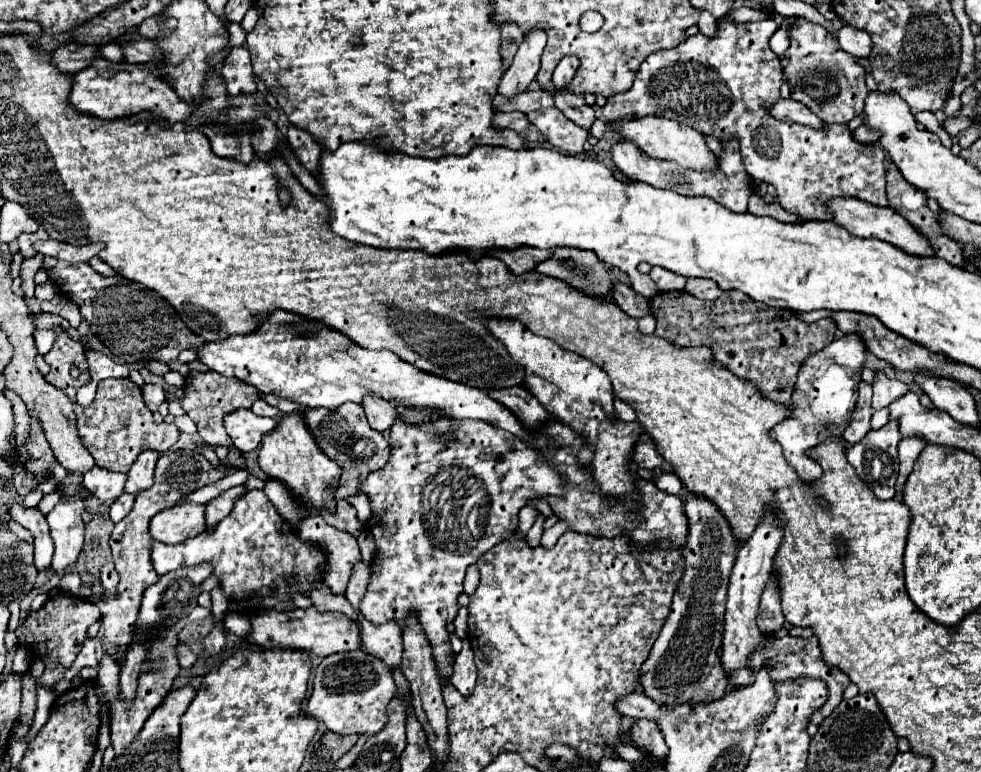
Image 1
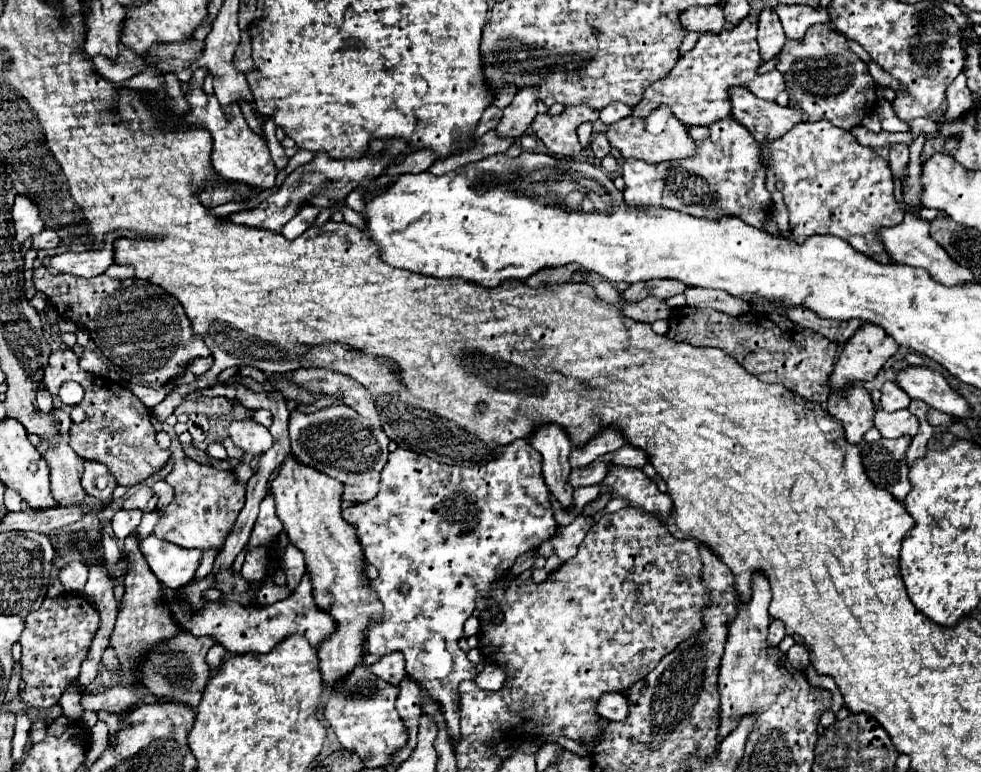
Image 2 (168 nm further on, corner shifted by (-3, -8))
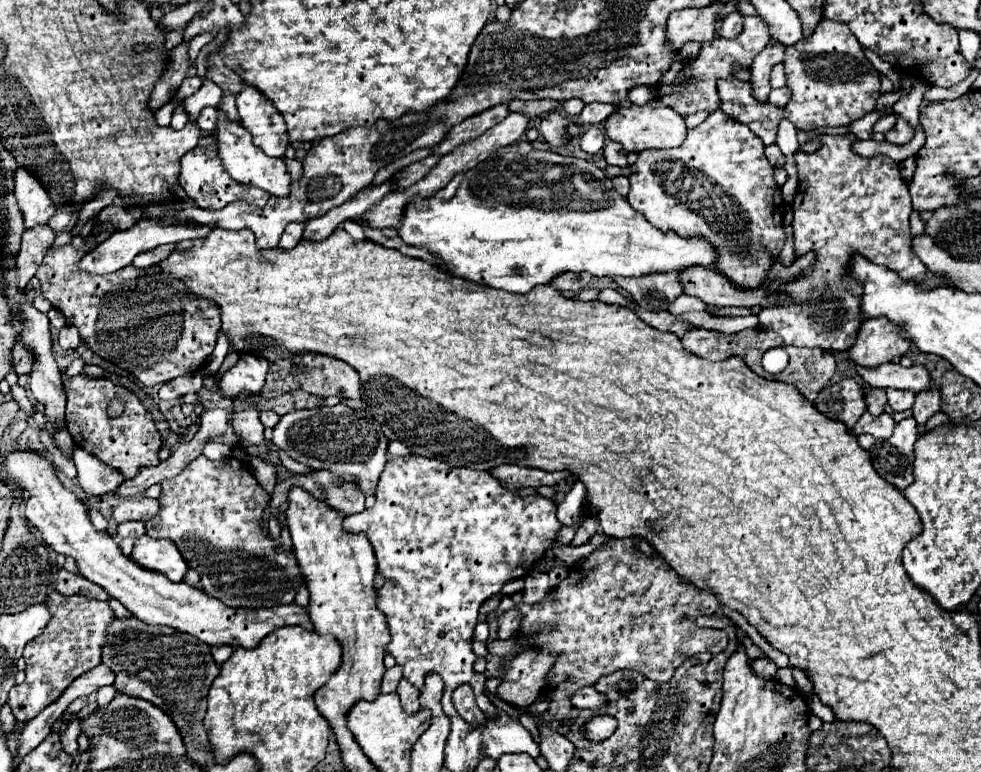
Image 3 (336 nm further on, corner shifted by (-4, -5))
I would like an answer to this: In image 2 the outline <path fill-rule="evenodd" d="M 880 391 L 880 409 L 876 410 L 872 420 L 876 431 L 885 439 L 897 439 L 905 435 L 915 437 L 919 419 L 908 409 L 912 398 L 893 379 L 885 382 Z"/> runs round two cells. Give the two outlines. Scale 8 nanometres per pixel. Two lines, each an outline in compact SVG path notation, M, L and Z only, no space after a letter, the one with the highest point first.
M893 379L885 382L880 391L880 409L885 412L891 413L908 408L912 400L905 391L897 386L897 383Z
M908 408L891 413L878 409L872 421L873 427L885 439L897 439L905 435L915 437L919 428L919 419Z

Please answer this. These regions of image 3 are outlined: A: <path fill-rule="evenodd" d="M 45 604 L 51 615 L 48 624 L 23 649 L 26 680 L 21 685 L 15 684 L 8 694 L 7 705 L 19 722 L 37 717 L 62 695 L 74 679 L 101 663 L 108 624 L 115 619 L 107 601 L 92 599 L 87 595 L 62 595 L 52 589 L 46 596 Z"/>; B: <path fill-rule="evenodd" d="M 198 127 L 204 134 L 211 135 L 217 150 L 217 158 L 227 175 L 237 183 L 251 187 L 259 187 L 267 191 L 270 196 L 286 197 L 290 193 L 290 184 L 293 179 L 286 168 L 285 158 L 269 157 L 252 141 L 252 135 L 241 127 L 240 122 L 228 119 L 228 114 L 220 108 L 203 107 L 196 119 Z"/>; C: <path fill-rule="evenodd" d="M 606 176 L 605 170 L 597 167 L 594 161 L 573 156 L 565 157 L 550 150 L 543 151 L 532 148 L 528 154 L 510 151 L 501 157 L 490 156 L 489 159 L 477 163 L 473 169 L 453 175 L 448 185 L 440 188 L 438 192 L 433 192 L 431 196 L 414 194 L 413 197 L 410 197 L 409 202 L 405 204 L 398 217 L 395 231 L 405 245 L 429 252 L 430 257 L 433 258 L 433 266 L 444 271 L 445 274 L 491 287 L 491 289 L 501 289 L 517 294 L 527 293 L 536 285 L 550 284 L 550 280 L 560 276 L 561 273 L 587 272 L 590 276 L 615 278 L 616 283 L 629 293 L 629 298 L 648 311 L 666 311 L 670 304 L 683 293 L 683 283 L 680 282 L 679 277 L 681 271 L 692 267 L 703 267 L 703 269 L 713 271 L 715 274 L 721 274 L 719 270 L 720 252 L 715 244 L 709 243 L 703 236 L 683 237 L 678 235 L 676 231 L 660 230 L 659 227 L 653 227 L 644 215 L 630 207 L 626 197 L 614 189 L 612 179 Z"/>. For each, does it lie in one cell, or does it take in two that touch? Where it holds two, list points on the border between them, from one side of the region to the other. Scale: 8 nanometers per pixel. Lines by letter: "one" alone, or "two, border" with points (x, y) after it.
A: one
B: two, border (218, 108), (216, 110), (217, 121), (215, 129), (211, 132), (211, 135)
C: two, border (678, 274), (675, 271), (671, 271), (669, 273), (644, 274), (638, 277), (615, 278)

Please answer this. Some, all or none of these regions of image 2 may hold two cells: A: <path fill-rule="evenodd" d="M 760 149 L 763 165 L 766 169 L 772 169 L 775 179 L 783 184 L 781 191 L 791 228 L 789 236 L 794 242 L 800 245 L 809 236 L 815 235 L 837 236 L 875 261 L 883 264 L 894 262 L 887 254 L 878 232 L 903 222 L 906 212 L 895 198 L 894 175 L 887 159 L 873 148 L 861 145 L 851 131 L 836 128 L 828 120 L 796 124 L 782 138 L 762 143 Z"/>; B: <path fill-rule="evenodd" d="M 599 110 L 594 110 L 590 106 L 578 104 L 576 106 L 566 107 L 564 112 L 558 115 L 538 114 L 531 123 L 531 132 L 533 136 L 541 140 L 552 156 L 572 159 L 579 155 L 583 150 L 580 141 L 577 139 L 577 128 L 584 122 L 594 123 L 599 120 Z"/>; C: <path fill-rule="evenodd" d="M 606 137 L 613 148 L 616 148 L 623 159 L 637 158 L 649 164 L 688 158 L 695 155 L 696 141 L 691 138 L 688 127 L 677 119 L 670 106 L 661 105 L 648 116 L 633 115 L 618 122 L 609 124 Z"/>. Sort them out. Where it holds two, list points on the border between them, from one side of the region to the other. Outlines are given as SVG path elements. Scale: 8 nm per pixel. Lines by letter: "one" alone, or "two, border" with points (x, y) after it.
A: one
B: one
C: one

